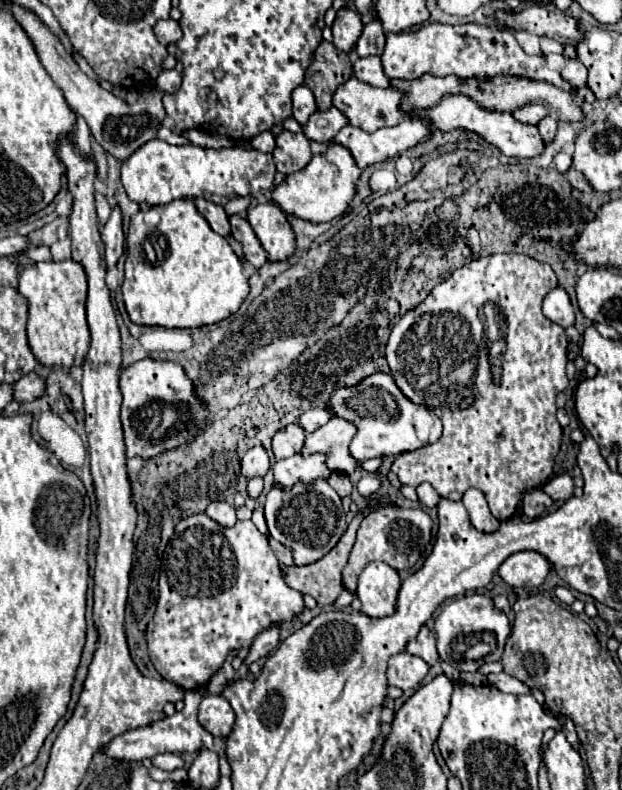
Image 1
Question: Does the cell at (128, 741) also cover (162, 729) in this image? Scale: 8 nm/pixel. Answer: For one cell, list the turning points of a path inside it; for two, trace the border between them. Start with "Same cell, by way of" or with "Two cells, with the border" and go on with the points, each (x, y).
Same cell, by way of (145, 735)

